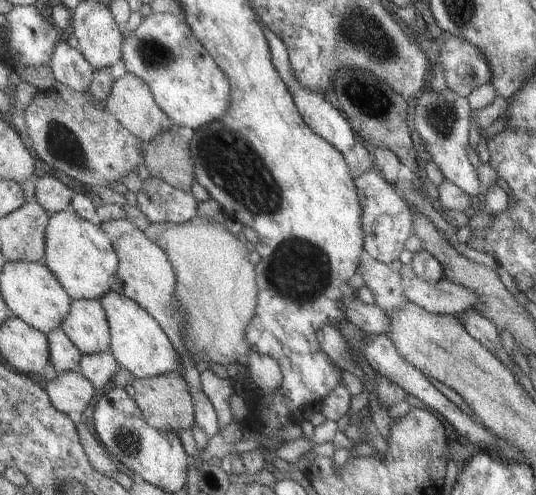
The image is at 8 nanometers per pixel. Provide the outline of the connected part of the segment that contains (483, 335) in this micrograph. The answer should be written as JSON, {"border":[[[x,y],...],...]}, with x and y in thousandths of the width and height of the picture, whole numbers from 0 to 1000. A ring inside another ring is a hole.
{"border":[[[869,626],[856,636],[866,667],[873,677],[897,699],[903,699],[914,713],[925,711],[935,695],[931,665],[922,651],[896,636],[892,628]]]}

